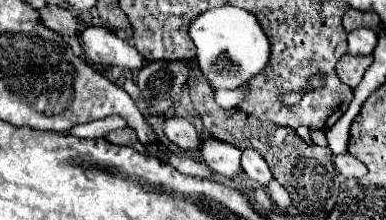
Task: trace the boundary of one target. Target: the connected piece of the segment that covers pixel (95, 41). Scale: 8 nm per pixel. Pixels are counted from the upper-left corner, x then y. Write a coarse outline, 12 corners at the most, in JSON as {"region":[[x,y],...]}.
{"region":[[91,25],[79,37],[95,65],[141,69],[143,55],[107,27]]}

